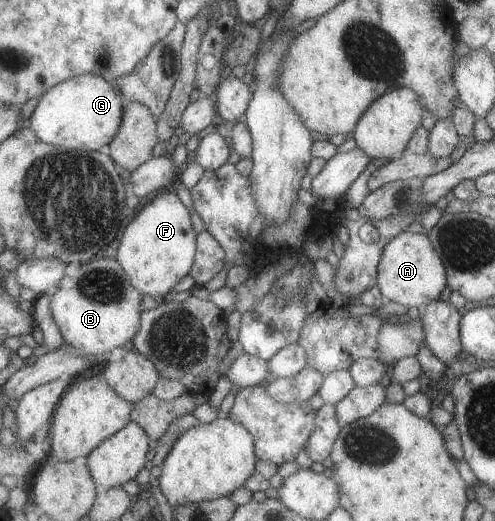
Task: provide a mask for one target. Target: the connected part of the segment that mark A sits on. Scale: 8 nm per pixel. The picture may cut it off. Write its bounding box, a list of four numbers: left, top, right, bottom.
[377,230,447,310]

